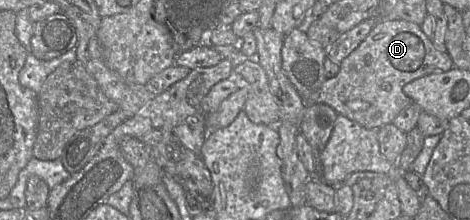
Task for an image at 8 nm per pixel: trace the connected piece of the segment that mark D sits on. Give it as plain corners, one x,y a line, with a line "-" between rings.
377,20
368,36
340,62
337,75
324,81
318,103
328,105
337,115
367,129
377,130
391,124
403,109
412,104
412,100
403,93
404,85
429,74
447,72
452,67
447,51
438,51
419,25
404,20

